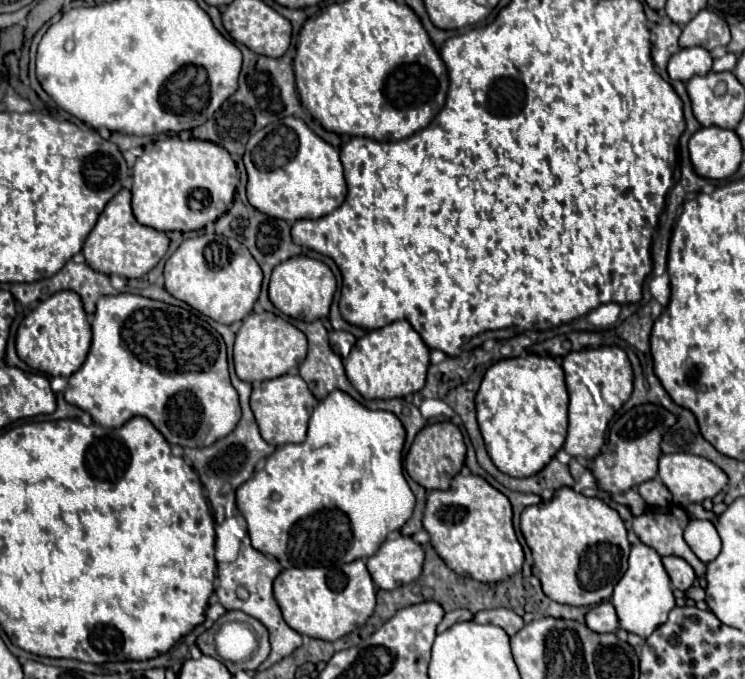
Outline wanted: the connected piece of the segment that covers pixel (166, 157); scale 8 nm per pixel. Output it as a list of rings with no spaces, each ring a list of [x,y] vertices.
[[[167,136],[147,144],[137,158],[133,166],[131,208],[137,222],[161,232],[201,230],[229,210],[237,184],[237,166],[225,148],[195,138],[183,142]]]

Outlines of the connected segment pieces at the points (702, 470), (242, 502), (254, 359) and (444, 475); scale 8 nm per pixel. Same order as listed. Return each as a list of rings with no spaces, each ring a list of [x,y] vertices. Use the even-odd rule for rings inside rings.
[[[677,452],[677,454],[663,454],[659,458],[659,472],[657,472],[659,480],[667,486],[667,490],[673,496],[675,504],[681,504],[681,508],[689,506],[691,502],[703,502],[705,498],[713,498],[715,494],[719,494],[725,486],[727,486],[727,476],[725,472],[721,472],[721,468],[717,468],[713,462],[695,456],[695,454],[687,454],[687,452]]]
[[[335,390],[331,392],[325,400],[321,400],[317,404],[317,408],[313,410],[311,418],[309,418],[309,428],[307,428],[307,438],[305,442],[301,444],[285,444],[281,446],[279,450],[275,450],[265,466],[253,474],[239,490],[237,490],[237,508],[241,510],[243,518],[247,520],[247,532],[249,532],[249,538],[253,534],[253,548],[263,552],[263,554],[269,554],[273,558],[279,560],[279,564],[283,568],[293,568],[293,566],[333,566],[333,564],[347,564],[347,562],[353,562],[353,560],[359,560],[359,558],[369,558],[377,552],[377,548],[385,542],[387,534],[393,532],[393,530],[399,530],[413,514],[413,506],[415,506],[415,496],[403,476],[403,456],[401,456],[401,450],[403,450],[403,442],[405,442],[405,430],[399,422],[399,418],[391,412],[385,412],[385,410],[369,410],[365,406],[361,406],[359,402],[355,402],[349,394],[341,392],[341,390]]]
[[[273,312],[249,314],[237,332],[233,348],[235,374],[245,382],[263,382],[283,376],[291,368],[297,368],[305,360],[305,356],[307,356],[305,334]]]
[[[437,422],[425,426],[415,436],[405,456],[405,470],[425,490],[447,490],[451,478],[463,468],[463,462],[465,462],[465,442],[461,430],[453,422]]]

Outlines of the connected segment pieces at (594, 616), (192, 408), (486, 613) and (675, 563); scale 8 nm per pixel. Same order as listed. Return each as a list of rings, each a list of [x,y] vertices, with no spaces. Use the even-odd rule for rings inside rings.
[[[601,602],[599,606],[591,608],[585,614],[585,624],[593,630],[593,632],[615,632],[619,628],[617,624],[617,614],[611,602]]]
[[[137,294],[103,296],[91,322],[93,340],[85,364],[71,374],[65,400],[85,410],[97,424],[117,428],[133,416],[143,416],[165,436],[169,444],[205,448],[227,436],[241,418],[239,398],[229,380],[227,352],[221,334],[205,322],[205,316],[187,308],[169,306]]]
[[[493,608],[493,610],[481,610],[473,616],[473,622],[479,624],[495,624],[501,626],[509,636],[513,636],[517,630],[523,628],[523,618],[515,614],[509,608]]]
[[[663,556],[661,562],[665,564],[665,570],[669,572],[669,580],[671,580],[673,588],[677,588],[677,590],[683,592],[683,590],[687,590],[687,588],[693,586],[693,582],[695,582],[697,576],[695,576],[693,568],[685,560],[681,560],[677,556]]]

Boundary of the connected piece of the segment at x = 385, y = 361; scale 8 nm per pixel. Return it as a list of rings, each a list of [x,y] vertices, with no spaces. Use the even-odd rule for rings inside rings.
[[[407,320],[391,322],[379,330],[367,332],[357,340],[353,352],[345,358],[345,372],[353,388],[367,400],[403,398],[425,386],[429,368],[429,348]]]

